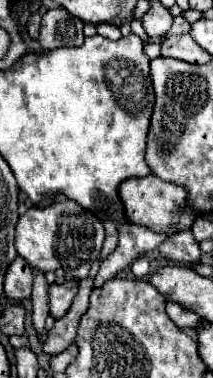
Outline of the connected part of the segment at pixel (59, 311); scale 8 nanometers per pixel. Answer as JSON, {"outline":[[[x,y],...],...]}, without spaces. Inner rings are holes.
{"outline":[[[78,278],[66,280],[62,284],[52,284],[50,286],[50,314],[56,318],[62,318],[68,312],[76,294],[78,294]]]}

